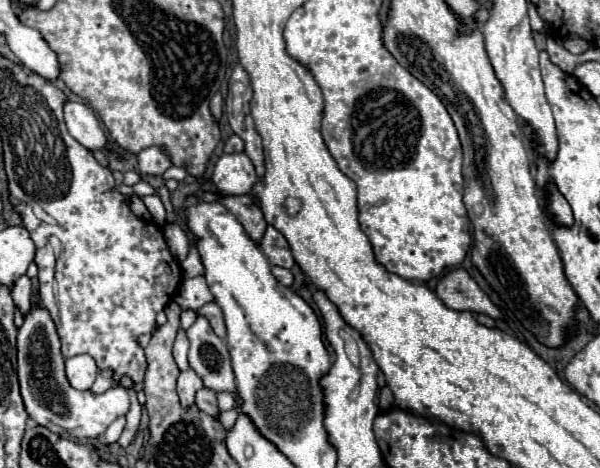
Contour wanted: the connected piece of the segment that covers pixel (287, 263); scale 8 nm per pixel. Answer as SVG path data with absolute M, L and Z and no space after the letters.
M271 225L267 227L259 247L261 247L263 255L269 259L271 265L277 265L277 267L283 267L283 269L291 269L295 265L285 237L275 227L271 227Z

